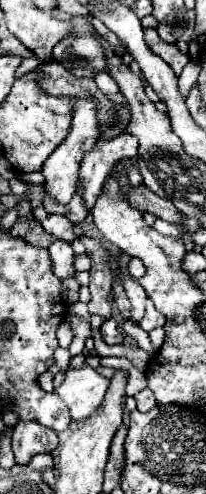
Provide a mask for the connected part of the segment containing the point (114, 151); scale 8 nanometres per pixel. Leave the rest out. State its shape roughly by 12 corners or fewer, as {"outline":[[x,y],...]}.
{"outline":[[128,133],[100,139],[80,165],[82,197],[94,207],[116,161],[138,155]]}

